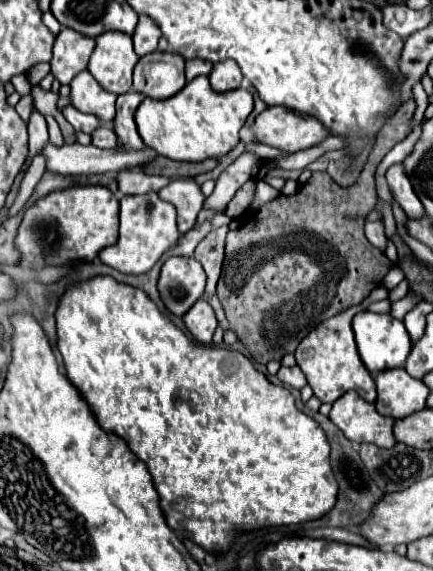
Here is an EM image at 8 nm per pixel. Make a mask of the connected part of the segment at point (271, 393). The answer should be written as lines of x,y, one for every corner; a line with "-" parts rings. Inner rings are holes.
95,276
95,278
89,278
89,280
85,280
85,282
79,282
79,284
69,286
69,288
63,292
63,296
61,296
59,304
57,304
55,320
57,320
57,350
59,350
61,356
63,356
63,364
65,364
65,370
67,370
67,378
79,388
81,396
87,400
89,408
93,410
97,422
99,422
105,430
113,430
117,436
121,436
123,440
127,440
131,452
133,452
139,460
143,460
143,462
147,464
147,470
149,470
149,474
151,474
151,478
153,478
153,486
155,486
155,490
157,490
157,494
159,494
161,510
163,510
165,518
169,520
169,526
177,532
177,536
183,536
183,538
187,538
187,540
193,540
195,544
203,546
205,550
217,554
217,552
225,552
225,550
229,548
231,538
233,538
233,534
235,534
237,530
251,530
251,528
261,528
261,526
283,526
283,524
297,524
297,522
305,522
305,520
315,520
315,518
327,514
327,512
333,508
333,504
335,504
335,500
337,500
337,482
335,482
333,472
331,472
331,466
329,466
329,444
327,444
327,438
325,438
321,426
319,426
313,418
309,418
309,416
305,416
303,412
297,410
295,400
293,400
293,396
291,396
291,392
289,392
287,388
271,384
271,382
265,378
265,374
259,372
259,370
251,364
251,360
249,360
247,356
243,356
239,350
227,350
227,348
217,348
217,350
213,350
211,346
197,344
195,340
191,340
189,336
185,336
183,330
179,330
165,314
161,314
159,308
155,306
155,302
151,302
151,298
149,298
143,290
133,288
133,286
129,286
129,284
121,284
121,282
117,282
115,278
111,278
111,276

